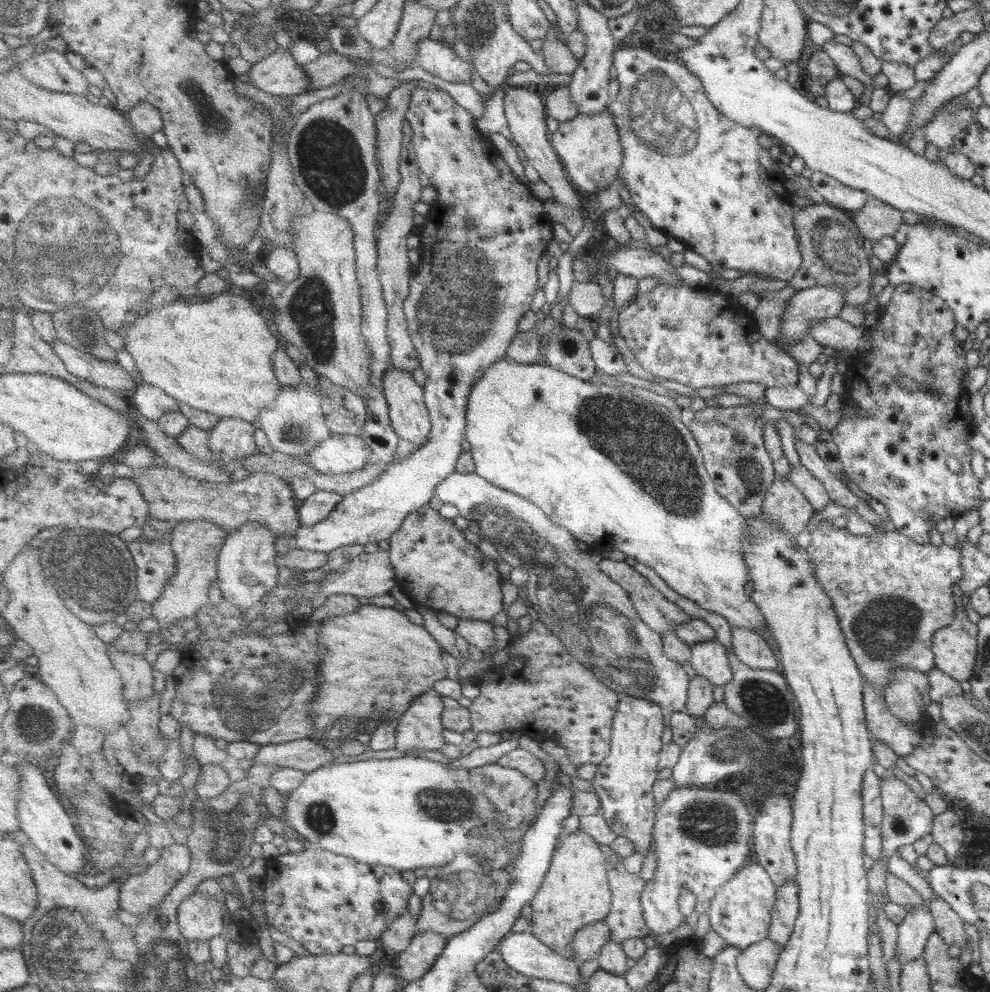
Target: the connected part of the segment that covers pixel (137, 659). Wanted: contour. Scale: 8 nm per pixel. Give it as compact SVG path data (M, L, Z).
M114 642L109 643L109 653L113 663L121 671L130 706L135 702L149 701L156 694L153 664L144 655L122 650Z

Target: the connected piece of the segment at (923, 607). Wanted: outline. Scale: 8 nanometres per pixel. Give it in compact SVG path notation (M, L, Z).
M796 431L795 439L800 463L824 485L831 502L855 510L864 521L881 530L874 536L854 536L843 525L824 519L814 532L810 532L812 541L806 554L814 566L814 578L818 579L818 584L830 598L832 610L838 614L846 646L860 678L868 681L883 696L886 683L896 670L908 668L928 674L935 667L933 634L954 620L956 602L952 587L962 579L962 554L958 548L948 544L941 547L922 545L896 530L884 531L881 516L836 478L818 456L815 446L797 438Z

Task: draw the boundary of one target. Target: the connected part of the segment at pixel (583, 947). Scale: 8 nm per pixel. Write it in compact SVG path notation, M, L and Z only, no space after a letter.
M605 920L581 928L573 944L577 952L577 960L586 963L599 959L612 937L612 929Z

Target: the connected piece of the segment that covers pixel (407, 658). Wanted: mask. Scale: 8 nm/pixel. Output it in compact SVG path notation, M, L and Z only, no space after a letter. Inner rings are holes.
M369 603L352 614L325 618L321 626L321 645L328 647L329 653L320 657L322 665L318 669L318 680L321 681L321 688L311 710L315 730L332 728L340 718L352 716L359 716L359 720L369 718L374 723L393 719L396 714L402 718L414 704L415 698L420 698L434 689L438 681L450 676L448 666L444 664L445 650L442 645L424 625L414 624L398 606L382 608Z

